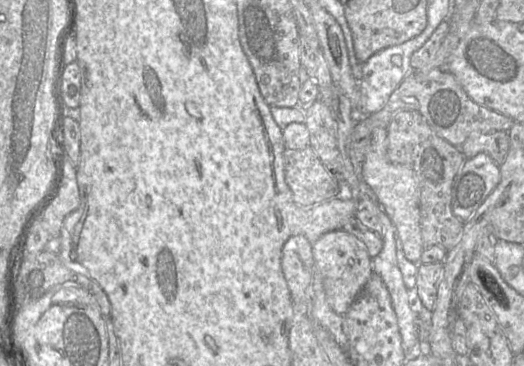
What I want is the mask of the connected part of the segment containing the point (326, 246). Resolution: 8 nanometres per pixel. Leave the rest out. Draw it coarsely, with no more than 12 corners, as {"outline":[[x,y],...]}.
{"outline":[[343,229],[312,243],[327,302],[344,315],[372,274],[364,243]]}

